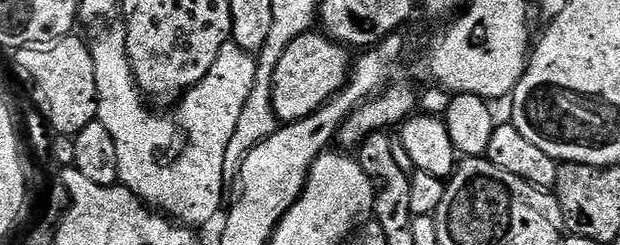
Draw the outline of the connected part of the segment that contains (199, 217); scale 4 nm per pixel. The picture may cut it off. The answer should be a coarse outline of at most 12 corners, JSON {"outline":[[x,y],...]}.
{"outline":[[124,26],[91,39],[120,186],[193,229],[220,216],[227,145],[257,80],[225,43],[166,115]]}

